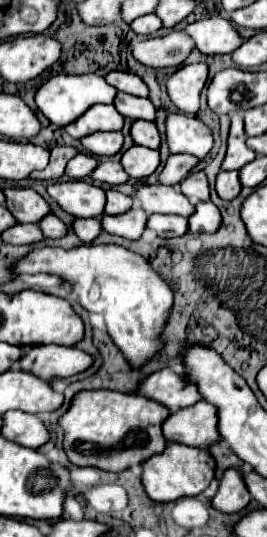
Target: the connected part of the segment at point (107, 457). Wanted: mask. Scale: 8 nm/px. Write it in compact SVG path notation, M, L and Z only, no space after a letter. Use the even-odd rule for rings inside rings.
M85 390L75 394L71 408L61 416L59 424L65 430L63 448L69 460L77 466L93 466L107 472L123 472L133 464L141 464L153 454L165 450L163 422L171 410L161 408L139 394L123 394L115 390Z

